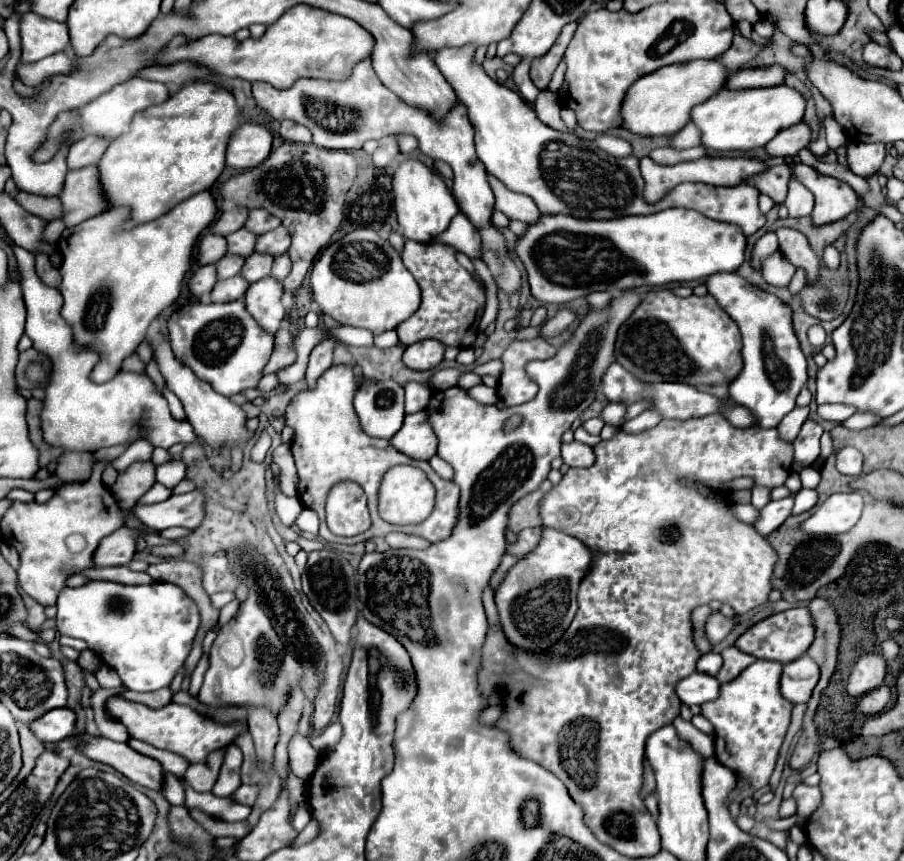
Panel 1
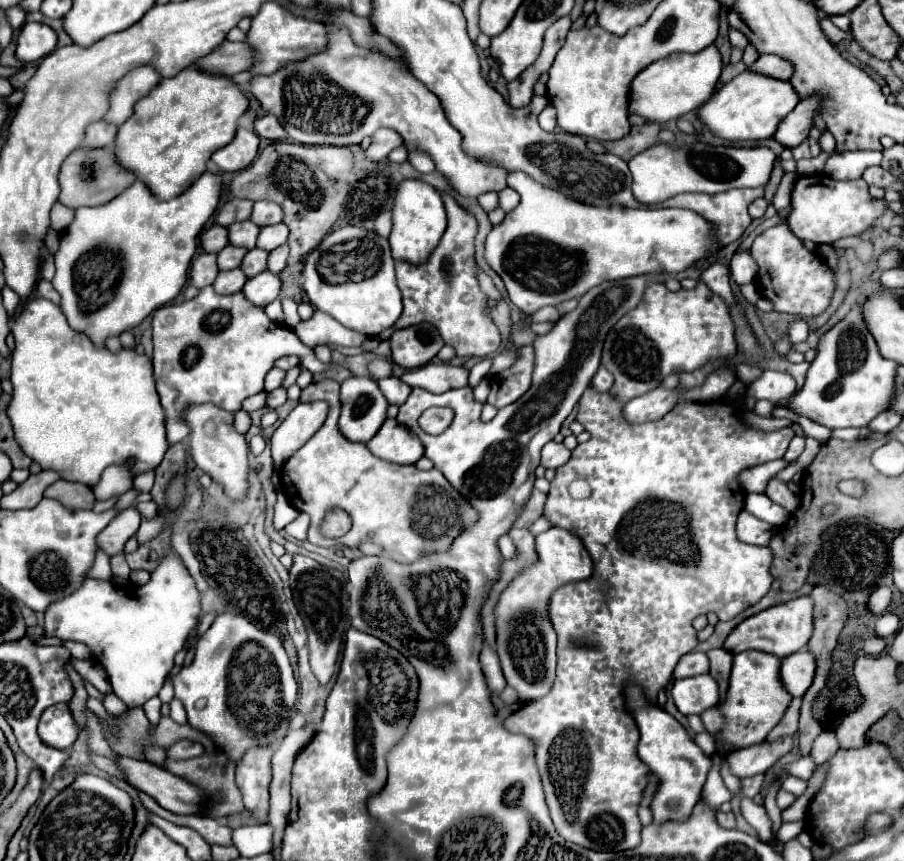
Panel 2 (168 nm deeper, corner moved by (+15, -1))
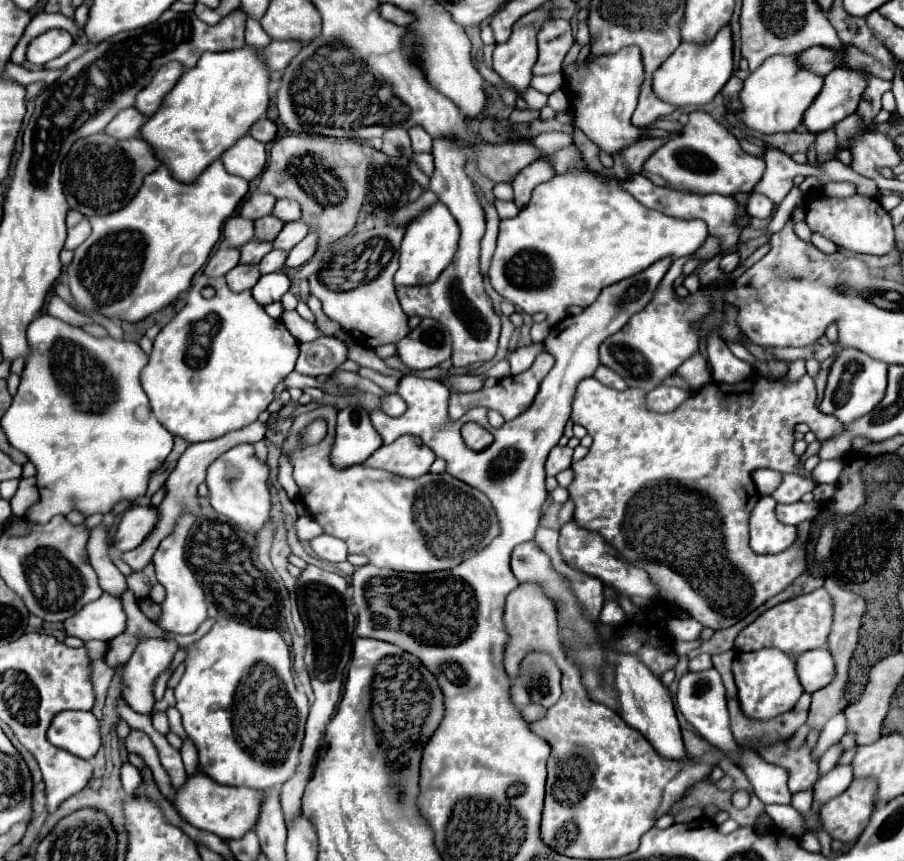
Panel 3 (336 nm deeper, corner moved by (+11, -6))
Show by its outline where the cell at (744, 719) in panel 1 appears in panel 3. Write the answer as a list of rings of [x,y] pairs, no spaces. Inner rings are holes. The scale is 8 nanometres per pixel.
[[[760,649],[754,653],[738,653],[732,665],[736,687],[738,687],[738,699],[740,699],[740,709],[748,719],[758,719],[758,721],[768,721],[774,719],[786,711],[790,711],[800,695],[804,693],[796,669],[794,669],[794,659],[788,657],[782,651],[776,649]]]

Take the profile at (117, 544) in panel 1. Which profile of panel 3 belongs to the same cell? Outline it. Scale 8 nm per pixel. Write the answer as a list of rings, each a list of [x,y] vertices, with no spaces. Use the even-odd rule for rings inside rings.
[[[150,505],[130,507],[118,523],[118,529],[114,535],[114,541],[116,541],[114,547],[122,553],[138,547],[144,541],[144,537],[148,535],[148,531],[152,531],[154,523],[156,523],[154,507],[150,507]]]

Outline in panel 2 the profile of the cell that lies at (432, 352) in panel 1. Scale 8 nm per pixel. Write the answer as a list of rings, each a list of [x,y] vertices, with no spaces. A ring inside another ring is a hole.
[[[416,324],[396,330],[390,338],[392,362],[404,368],[420,368],[428,364],[444,346],[438,330],[432,324]]]

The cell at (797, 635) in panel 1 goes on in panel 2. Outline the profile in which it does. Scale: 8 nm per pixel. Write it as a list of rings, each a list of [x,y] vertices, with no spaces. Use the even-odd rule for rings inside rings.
[[[800,596],[796,600],[766,608],[750,618],[746,618],[744,622],[740,622],[730,636],[724,642],[724,648],[728,652],[744,652],[744,650],[762,650],[762,652],[770,652],[778,658],[786,658],[798,650],[802,650],[814,630],[814,618],[812,618],[812,610],[814,610],[814,602],[810,596]]]

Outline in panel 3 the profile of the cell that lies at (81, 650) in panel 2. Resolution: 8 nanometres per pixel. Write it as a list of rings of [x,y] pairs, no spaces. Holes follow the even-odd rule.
[[[86,641],[84,647],[88,647],[86,651],[88,651],[90,661],[102,659],[106,655],[106,651],[108,651],[108,643],[104,643],[104,641]]]

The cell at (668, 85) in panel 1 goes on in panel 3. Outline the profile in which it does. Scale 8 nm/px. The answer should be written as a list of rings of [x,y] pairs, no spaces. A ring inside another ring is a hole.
[[[730,27],[718,31],[712,43],[704,47],[692,47],[692,43],[680,43],[680,47],[654,71],[652,91],[658,99],[666,101],[672,107],[688,107],[688,105],[706,105],[716,93],[722,91],[726,81],[732,75],[732,35]]]

